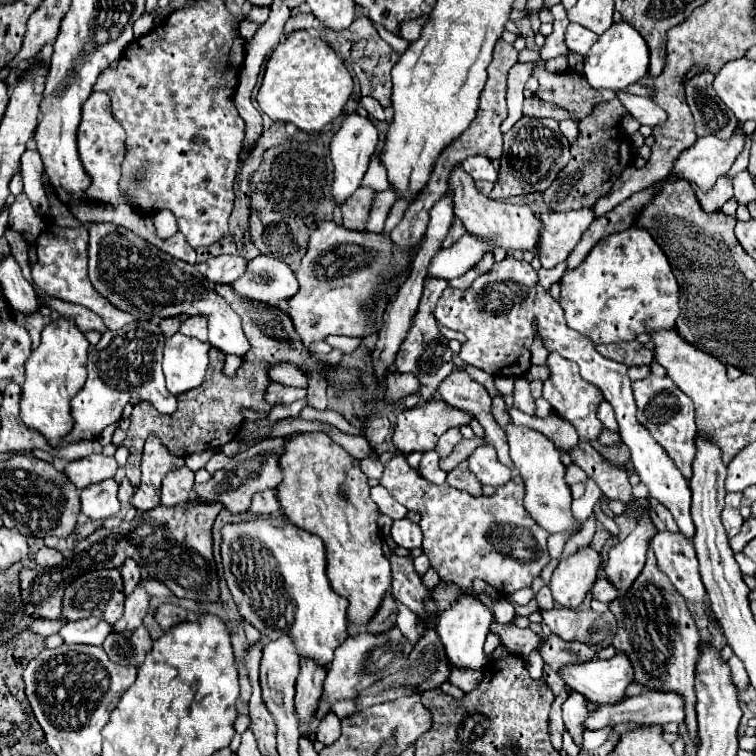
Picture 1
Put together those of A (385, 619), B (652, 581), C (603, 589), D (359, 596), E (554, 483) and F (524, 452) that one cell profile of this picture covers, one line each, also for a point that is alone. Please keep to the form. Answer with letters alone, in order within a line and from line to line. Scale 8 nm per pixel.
A
B
C
D
E F

